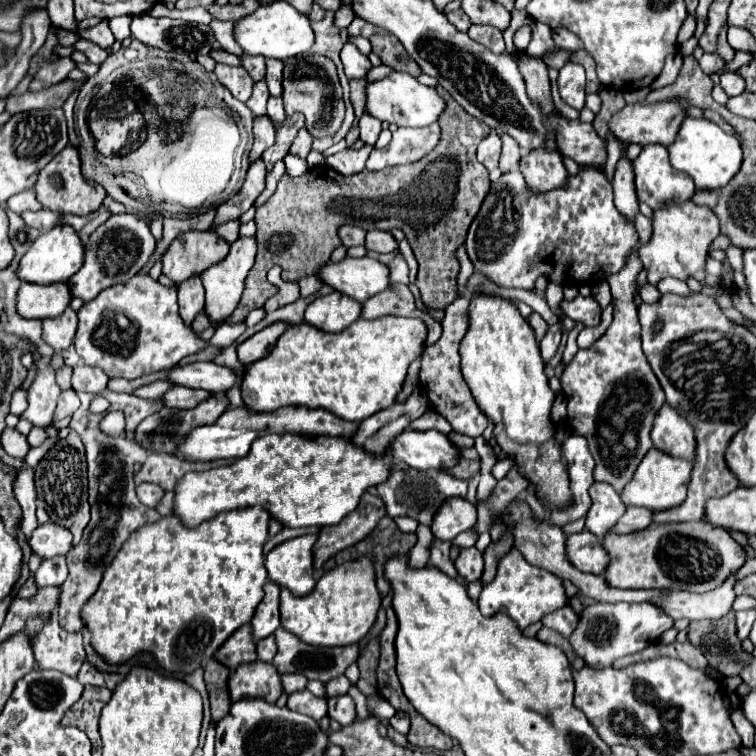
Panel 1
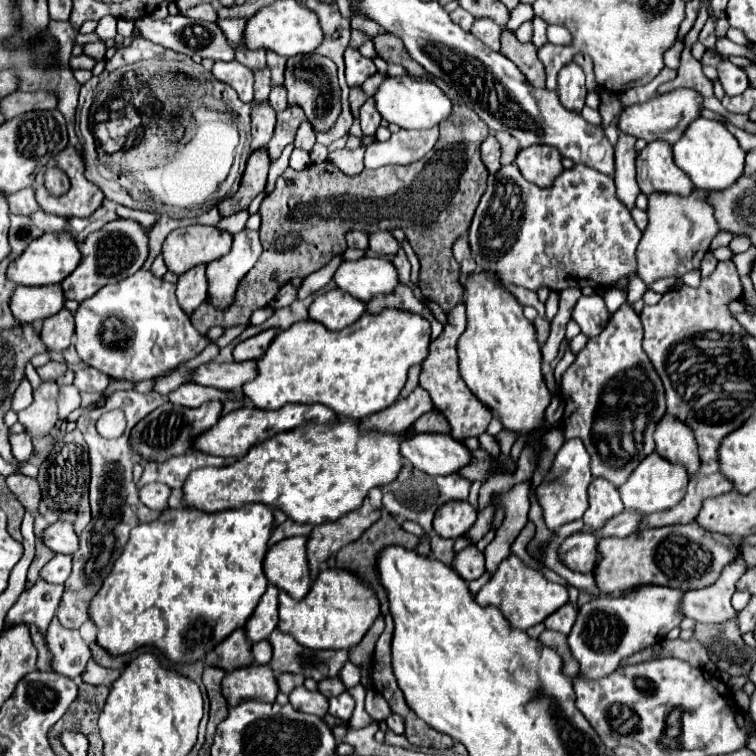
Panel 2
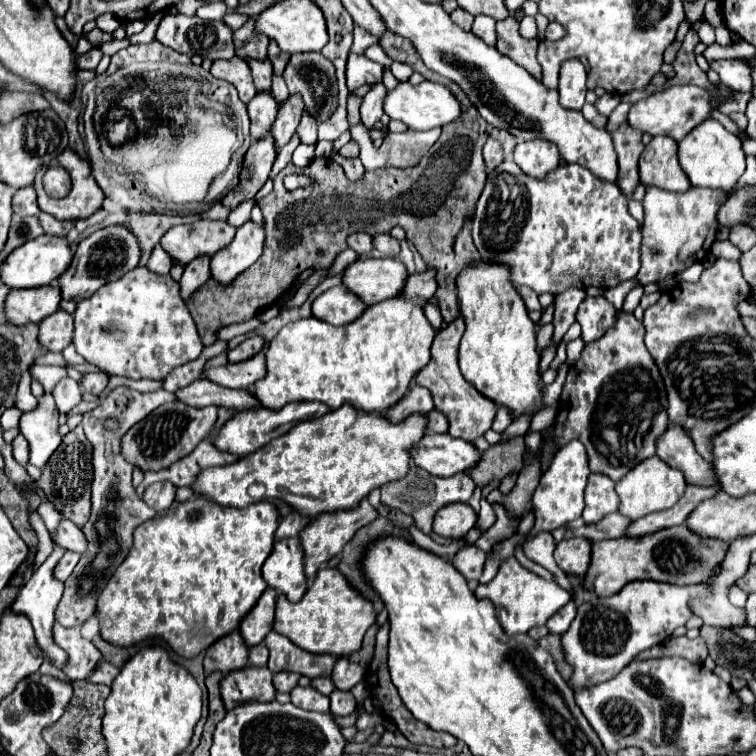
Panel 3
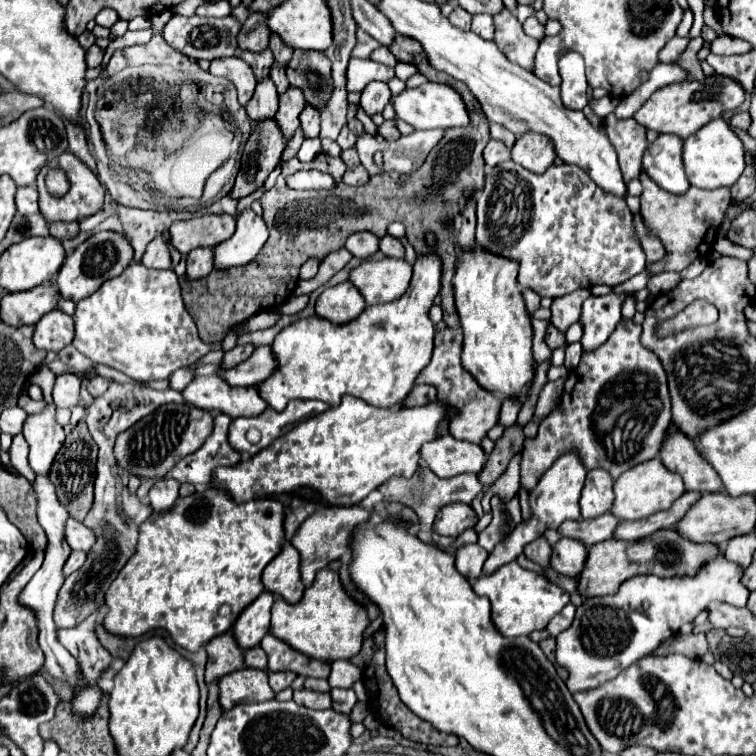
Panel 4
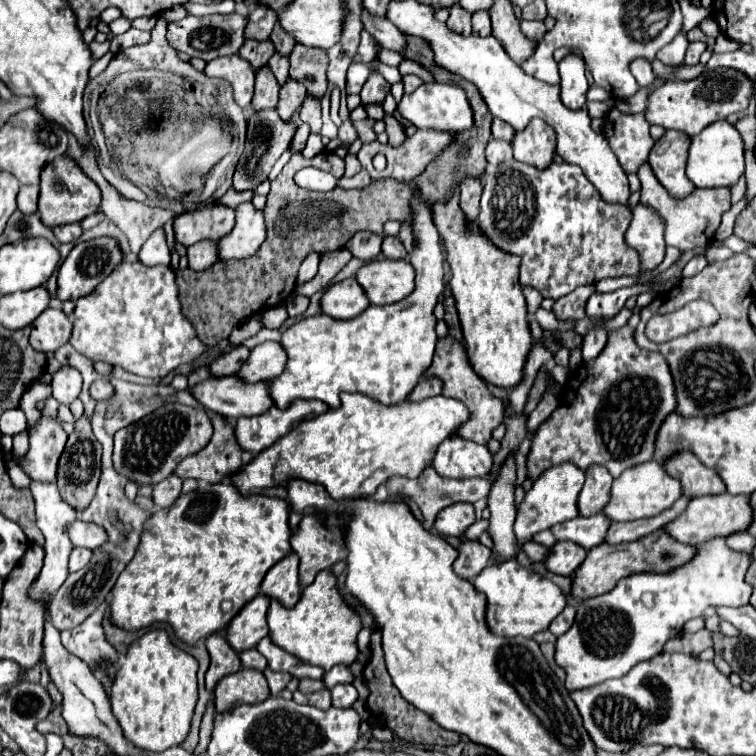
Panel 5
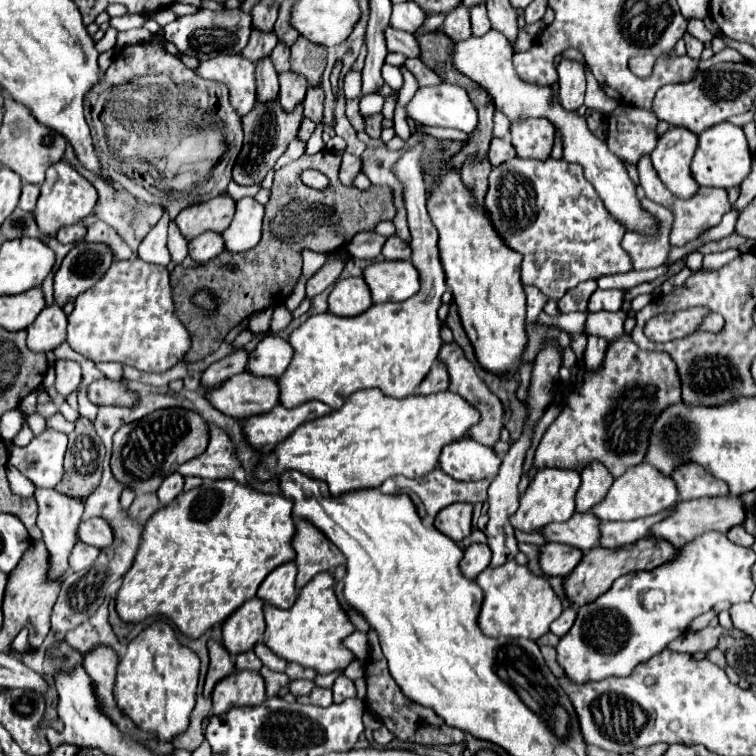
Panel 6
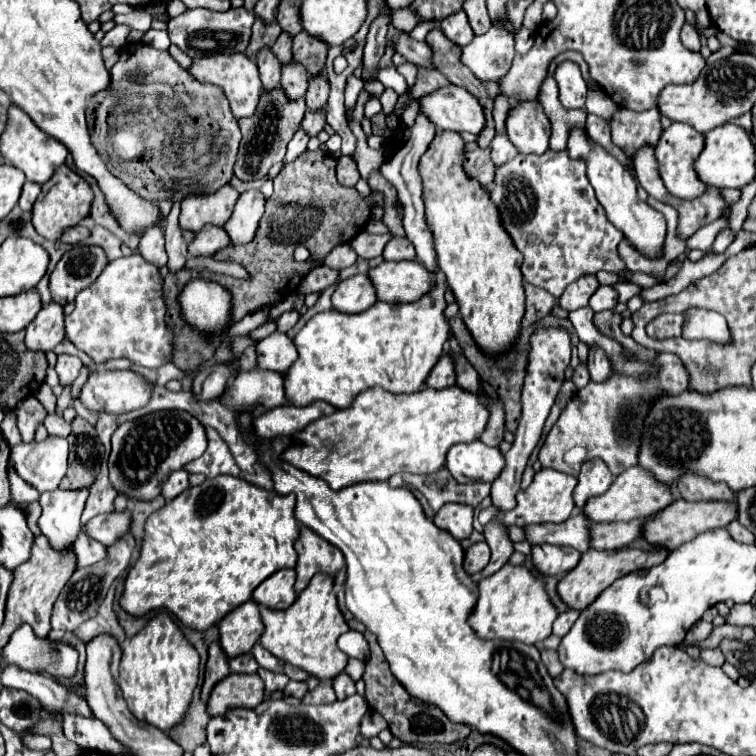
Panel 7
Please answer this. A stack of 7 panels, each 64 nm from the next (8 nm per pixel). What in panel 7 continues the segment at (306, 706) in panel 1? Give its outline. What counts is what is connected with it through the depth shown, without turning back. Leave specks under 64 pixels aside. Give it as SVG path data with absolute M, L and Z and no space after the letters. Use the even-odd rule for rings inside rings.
M320 682L314 690L310 690L302 702L306 704L332 704L336 700L334 688L330 682Z

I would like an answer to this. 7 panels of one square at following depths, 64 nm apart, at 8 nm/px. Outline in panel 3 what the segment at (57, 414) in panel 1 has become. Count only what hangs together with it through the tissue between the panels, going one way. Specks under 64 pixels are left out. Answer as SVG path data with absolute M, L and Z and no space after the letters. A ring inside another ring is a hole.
M68 376L62 378L58 382L58 386L54 388L54 398L56 398L56 406L58 406L60 414L70 414L72 408L78 406L82 400L82 392L80 392L78 382Z

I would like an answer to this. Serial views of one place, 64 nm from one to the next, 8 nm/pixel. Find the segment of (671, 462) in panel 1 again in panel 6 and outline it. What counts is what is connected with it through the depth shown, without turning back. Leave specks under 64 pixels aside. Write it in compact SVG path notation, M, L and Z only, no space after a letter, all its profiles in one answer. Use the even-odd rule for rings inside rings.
M642 462L638 466L628 468L620 478L616 478L612 488L608 490L604 504L598 504L598 508L594 508L592 512L600 516L600 520L636 520L636 518L658 514L674 506L676 502L678 502L676 482L670 476L658 472L654 466Z

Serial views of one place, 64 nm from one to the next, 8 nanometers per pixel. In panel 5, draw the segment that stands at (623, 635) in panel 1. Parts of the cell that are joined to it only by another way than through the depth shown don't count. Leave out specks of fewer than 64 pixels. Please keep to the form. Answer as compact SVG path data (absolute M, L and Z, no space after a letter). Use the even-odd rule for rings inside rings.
M716 538L716 540L710 540L708 544L702 544L700 556L696 556L696 560L692 560L692 564L686 564L684 568L676 568L676 572L668 572L664 576L652 574L652 572L628 576L620 580L620 584L612 592L580 602L572 628L556 640L556 664L566 670L568 692L590 688L610 678L620 678L634 664L660 654L662 646L672 636L678 636L682 632L682 626L690 618L698 618L708 606L744 606L748 604L752 586L744 582L744 574L748 570L750 560L752 556L732 552L730 548L726 548L724 538Z

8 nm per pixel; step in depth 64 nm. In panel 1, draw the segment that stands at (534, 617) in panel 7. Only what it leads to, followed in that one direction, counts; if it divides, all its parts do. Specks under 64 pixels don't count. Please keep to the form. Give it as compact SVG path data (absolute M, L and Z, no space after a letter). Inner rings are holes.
M510 548L498 560L496 578L488 586L484 586L484 590L480 594L480 600L478 600L480 612L484 616L494 616L498 612L508 614L520 630L524 630L526 626L542 620L542 616L558 610L564 604L566 604L566 594L564 594L562 580L556 574L552 574L544 568L528 564L524 560L524 556L520 556L520 552L516 552L516 548Z

